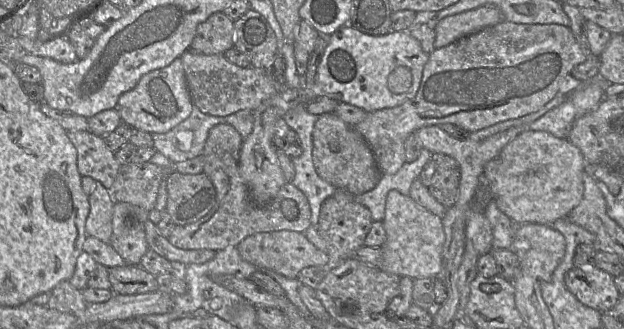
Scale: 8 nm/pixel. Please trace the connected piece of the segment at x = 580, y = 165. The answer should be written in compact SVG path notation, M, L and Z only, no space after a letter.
M528 129L510 141L496 158L486 163L483 178L487 195L513 222L552 225L566 217L582 200L582 177L586 168L581 150L568 139Z

